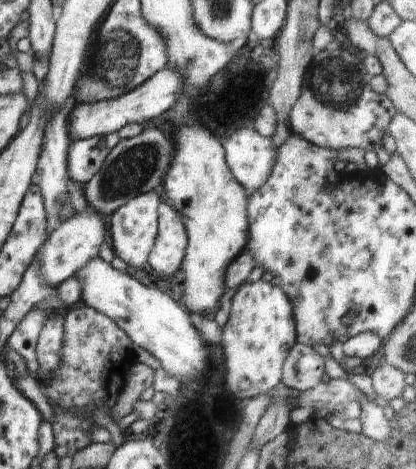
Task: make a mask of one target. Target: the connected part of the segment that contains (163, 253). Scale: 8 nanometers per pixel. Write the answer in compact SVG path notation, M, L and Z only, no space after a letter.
M159 203L159 222L155 244L149 252L147 265L151 271L171 276L181 268L186 254L187 233L181 215L167 203Z

